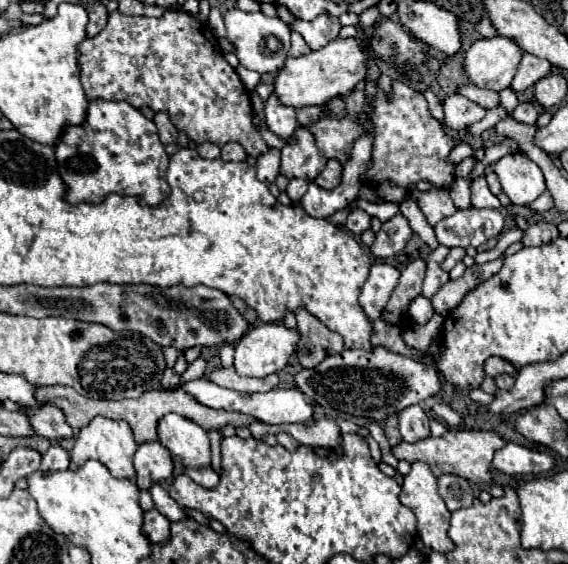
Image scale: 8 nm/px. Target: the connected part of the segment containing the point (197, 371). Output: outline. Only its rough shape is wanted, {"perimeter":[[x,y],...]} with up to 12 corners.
{"perimeter":[[200,355],[182,373],[184,381],[204,375],[206,359]]}

